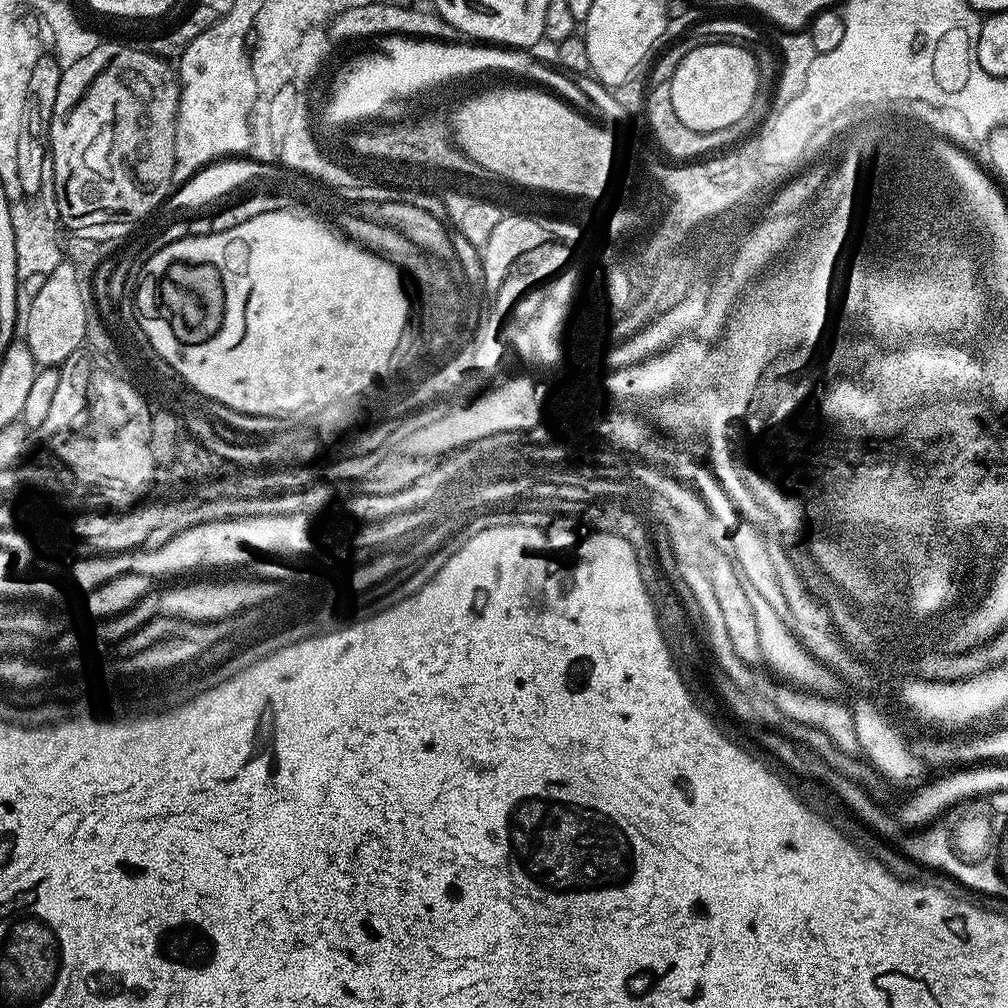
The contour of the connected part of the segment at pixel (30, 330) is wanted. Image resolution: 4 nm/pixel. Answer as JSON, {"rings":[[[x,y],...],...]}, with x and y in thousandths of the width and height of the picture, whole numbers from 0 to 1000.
{"rings":[[[68,260],[53,261],[51,269],[40,278],[40,287],[31,291],[30,312],[22,336],[30,351],[34,351],[37,362],[45,365],[63,361],[65,355],[76,352],[83,341],[86,310],[77,284],[76,267]]]}

